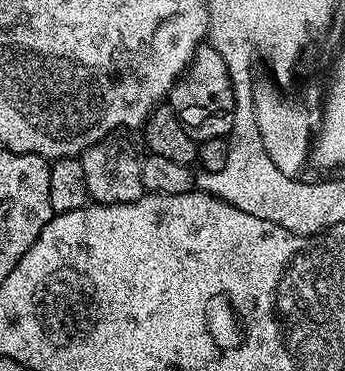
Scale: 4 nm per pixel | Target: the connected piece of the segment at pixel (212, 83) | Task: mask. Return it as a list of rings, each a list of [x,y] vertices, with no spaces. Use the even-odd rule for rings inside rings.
[[[204,44],[195,52],[190,66],[176,82],[169,95],[169,105],[189,137],[196,143],[214,138],[227,138],[235,129],[235,97],[229,68],[215,49]]]

